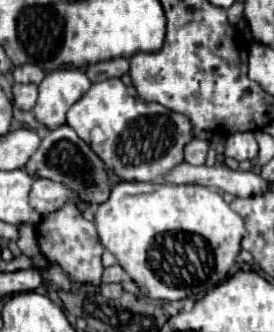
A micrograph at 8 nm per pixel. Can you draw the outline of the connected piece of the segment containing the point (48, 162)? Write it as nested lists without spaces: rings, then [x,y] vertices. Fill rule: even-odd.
[[[61,125],[43,137],[37,153],[27,161],[25,171],[33,177],[45,177],[51,181],[65,183],[69,187],[73,199],[77,199],[83,205],[97,207],[97,205],[105,203],[111,193],[111,183],[109,183],[105,163],[83,139],[79,139],[79,135],[69,125]]]

